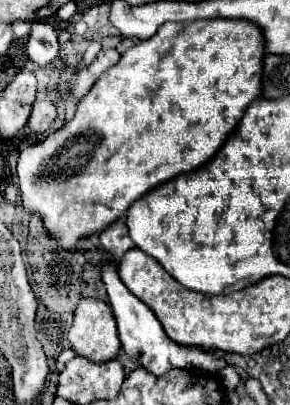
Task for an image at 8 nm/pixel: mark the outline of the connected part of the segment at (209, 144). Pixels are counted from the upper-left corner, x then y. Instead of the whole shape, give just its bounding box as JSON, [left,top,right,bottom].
[17,18,263,250]

